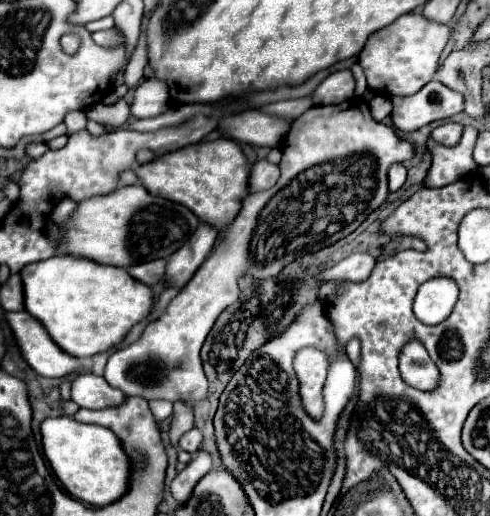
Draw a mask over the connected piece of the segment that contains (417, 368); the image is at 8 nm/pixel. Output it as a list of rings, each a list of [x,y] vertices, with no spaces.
[[[411,339],[401,349],[399,371],[401,371],[401,377],[405,383],[409,383],[421,391],[433,389],[439,379],[439,371],[419,339]]]

